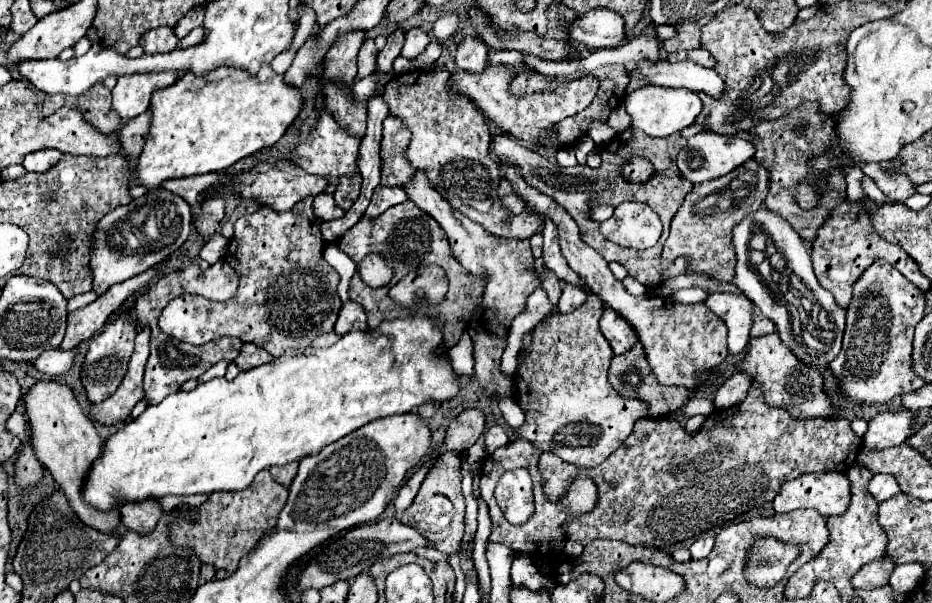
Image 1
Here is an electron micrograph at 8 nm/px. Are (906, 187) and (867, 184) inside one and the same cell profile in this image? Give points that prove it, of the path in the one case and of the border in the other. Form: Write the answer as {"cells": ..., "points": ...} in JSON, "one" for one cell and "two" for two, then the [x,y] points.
{"cells":"two","points":[[865,176],[869,176],[884,194],[895,200],[895,203]]}

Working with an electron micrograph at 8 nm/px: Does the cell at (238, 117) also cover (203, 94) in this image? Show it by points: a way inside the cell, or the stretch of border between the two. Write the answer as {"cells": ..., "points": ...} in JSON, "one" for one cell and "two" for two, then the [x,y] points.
{"cells":"one","points":[[219,108]]}

